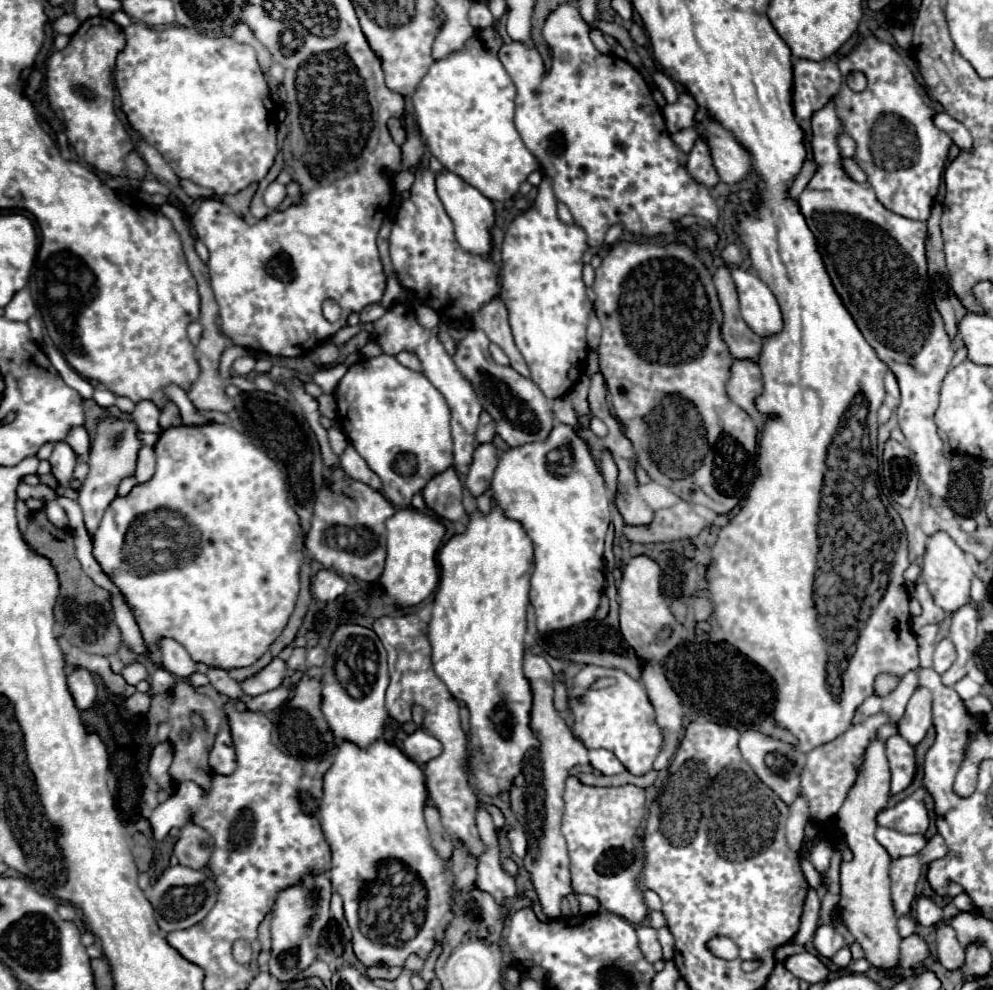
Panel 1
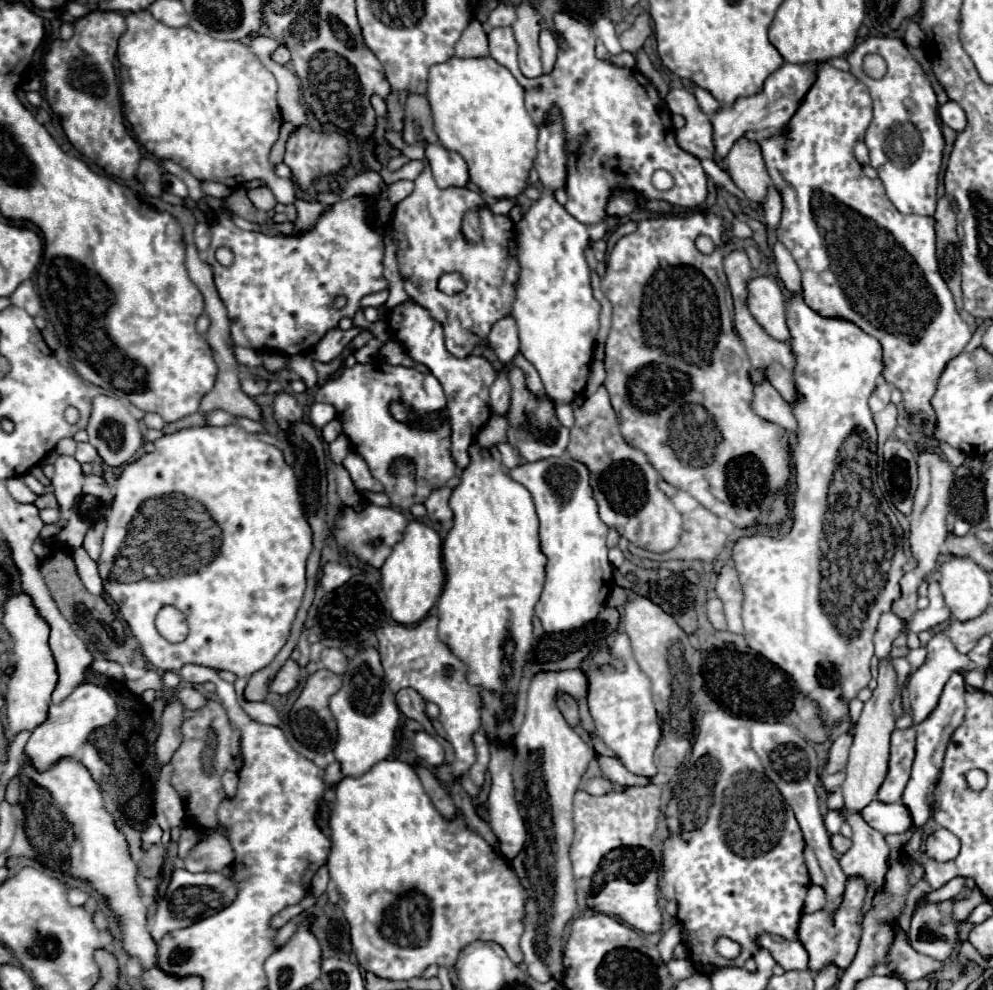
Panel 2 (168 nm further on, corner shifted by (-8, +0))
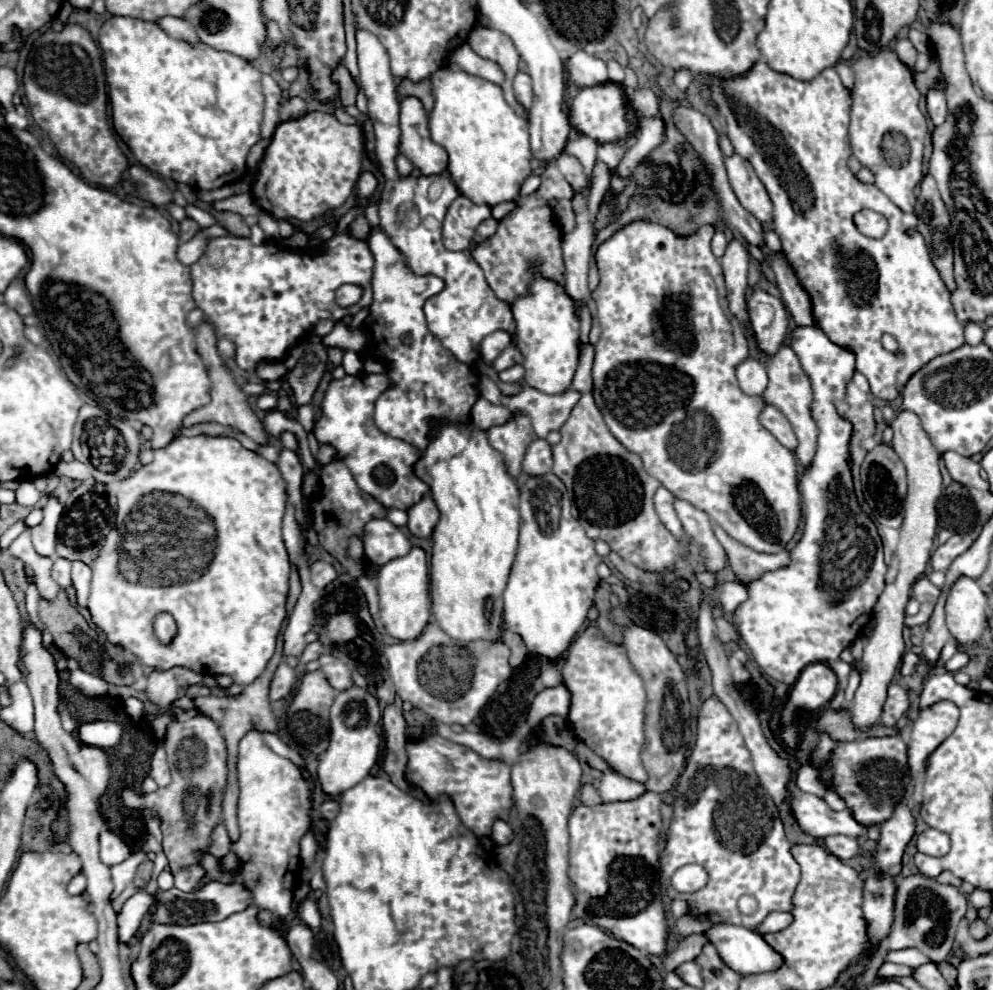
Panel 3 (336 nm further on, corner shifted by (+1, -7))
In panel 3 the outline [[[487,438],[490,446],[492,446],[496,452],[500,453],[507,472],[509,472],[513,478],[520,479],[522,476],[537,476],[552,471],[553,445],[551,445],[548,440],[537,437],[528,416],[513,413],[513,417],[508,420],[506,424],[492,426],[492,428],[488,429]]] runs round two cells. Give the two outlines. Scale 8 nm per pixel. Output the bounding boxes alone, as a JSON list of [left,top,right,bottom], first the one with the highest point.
[[487,413,537,478],[521,437,553,477]]

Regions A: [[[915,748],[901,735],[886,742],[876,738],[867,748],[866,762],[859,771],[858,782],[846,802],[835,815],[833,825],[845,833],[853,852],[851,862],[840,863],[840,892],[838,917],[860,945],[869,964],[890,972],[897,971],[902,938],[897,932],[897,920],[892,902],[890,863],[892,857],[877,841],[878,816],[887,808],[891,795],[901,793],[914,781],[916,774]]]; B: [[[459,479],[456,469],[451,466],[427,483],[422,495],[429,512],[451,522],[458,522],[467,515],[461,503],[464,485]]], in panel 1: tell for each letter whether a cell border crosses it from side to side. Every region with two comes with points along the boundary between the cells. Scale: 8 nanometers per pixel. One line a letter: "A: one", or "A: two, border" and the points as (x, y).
A: two, border (885, 743), (885, 756), (889, 767), (890, 792), (892, 794)
B: one

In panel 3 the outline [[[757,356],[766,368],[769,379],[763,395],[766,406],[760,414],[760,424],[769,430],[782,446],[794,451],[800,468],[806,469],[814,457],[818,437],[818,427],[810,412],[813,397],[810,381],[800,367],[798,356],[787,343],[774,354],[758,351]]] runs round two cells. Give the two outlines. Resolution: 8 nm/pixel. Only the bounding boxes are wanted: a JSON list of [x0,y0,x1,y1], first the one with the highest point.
[[757,343,818,469],[759,404,798,450]]

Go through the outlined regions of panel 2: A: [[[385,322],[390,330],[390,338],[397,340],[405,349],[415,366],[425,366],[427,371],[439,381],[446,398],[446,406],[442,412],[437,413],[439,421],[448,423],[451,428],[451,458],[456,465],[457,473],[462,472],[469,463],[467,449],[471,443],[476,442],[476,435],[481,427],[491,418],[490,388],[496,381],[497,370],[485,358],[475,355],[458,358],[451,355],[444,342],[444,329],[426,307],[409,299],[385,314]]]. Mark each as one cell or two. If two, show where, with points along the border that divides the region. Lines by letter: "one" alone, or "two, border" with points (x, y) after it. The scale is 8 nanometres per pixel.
A: one

